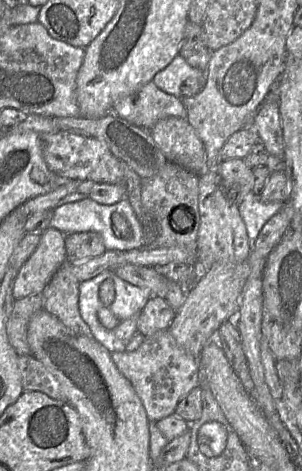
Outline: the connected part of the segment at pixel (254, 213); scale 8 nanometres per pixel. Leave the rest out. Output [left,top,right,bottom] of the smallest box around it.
[239,191,283,242]

